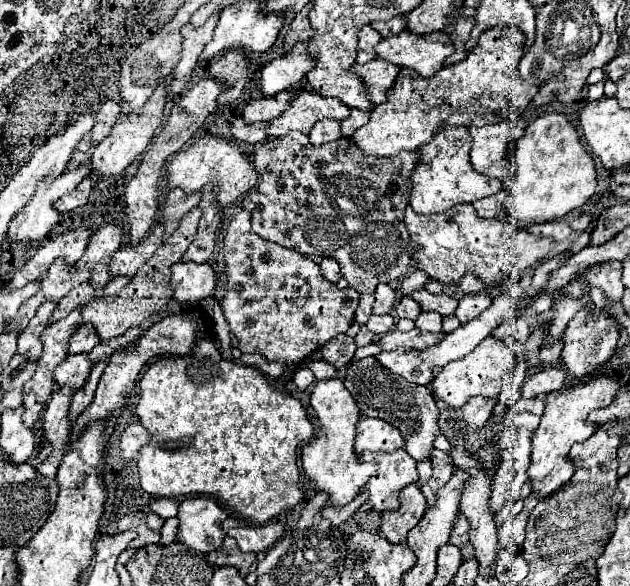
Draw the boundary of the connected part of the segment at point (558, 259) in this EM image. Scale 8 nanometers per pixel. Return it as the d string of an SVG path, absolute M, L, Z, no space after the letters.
M563 252L554 258L543 263L534 273L532 277L532 286L542 287L544 286L549 278L551 272L559 268L563 264L564 257L567 252Z

